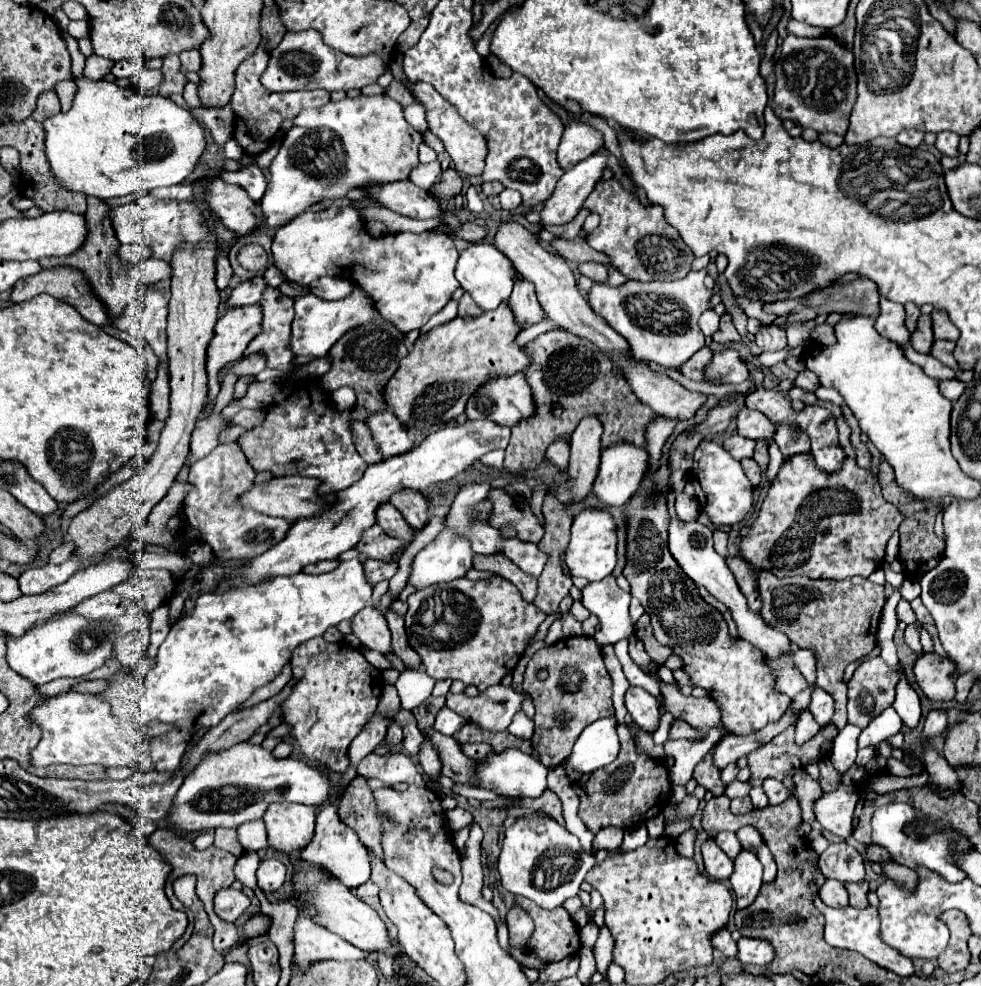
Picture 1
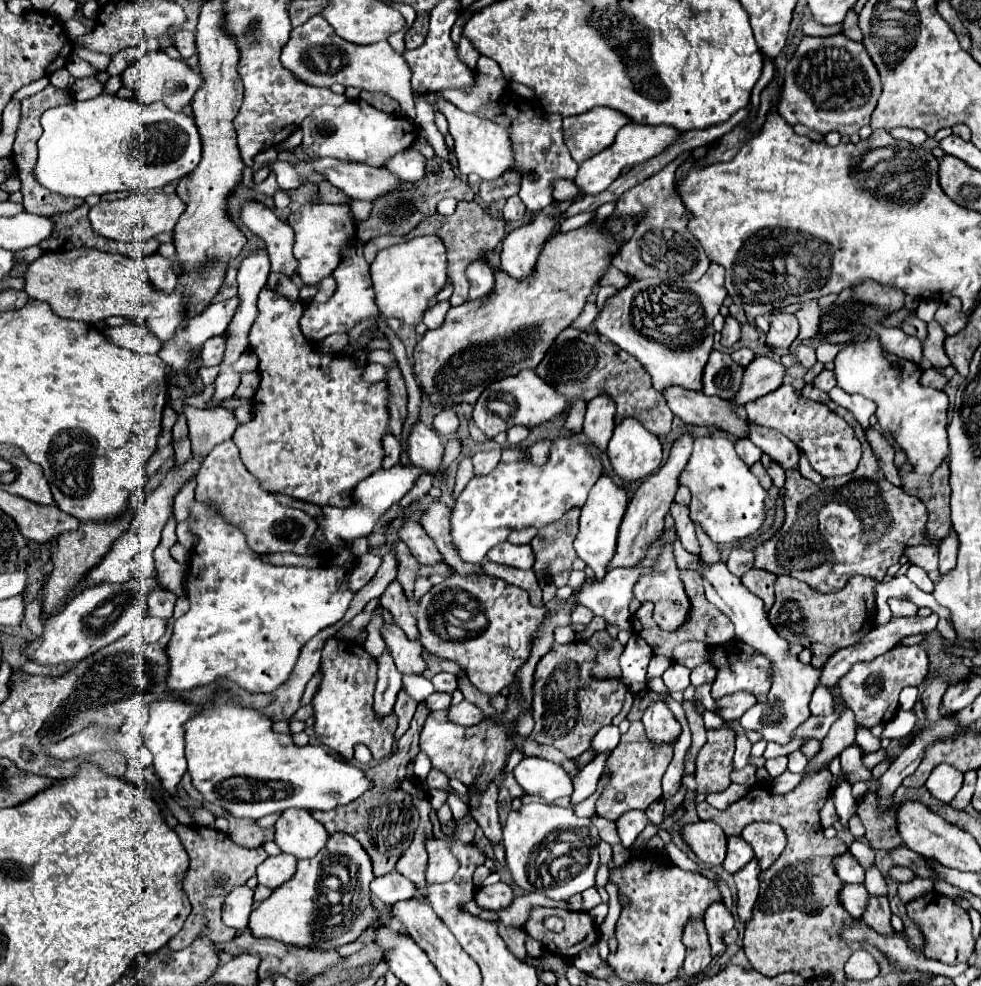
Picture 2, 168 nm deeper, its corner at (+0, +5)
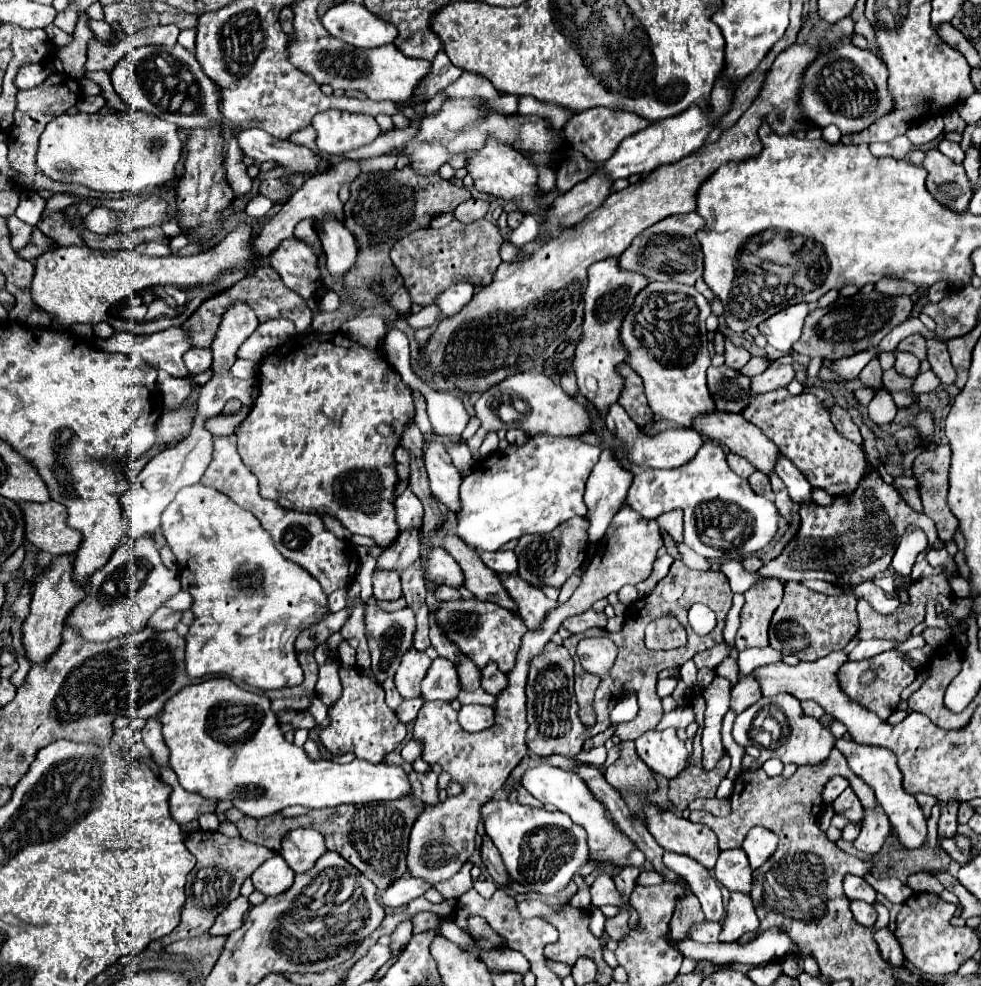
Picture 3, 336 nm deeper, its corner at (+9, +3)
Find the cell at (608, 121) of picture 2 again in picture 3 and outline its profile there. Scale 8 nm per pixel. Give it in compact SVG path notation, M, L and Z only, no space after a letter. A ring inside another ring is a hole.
M595 107L575 115L569 119L569 123L565 125L565 137L567 141L577 149L581 151L589 161L593 163L603 163L611 157L611 153L617 151L619 143L625 139L625 137L631 137L635 135L637 131L645 129L647 125L651 125L647 119L635 115L635 113L613 110L607 107Z

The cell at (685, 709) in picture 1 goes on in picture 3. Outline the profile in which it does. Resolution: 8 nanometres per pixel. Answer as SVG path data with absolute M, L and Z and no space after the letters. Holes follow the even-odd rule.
M753 675L743 677L731 691L731 707L735 709L735 713L743 713L747 707L755 705L759 699L761 699L761 689Z

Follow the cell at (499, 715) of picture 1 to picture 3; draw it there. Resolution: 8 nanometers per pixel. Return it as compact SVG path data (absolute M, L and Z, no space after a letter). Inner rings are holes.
M411 699L411 701L403 703L403 707L395 709L395 715L397 715L397 719L401 719L403 723L411 723L411 721L417 717L417 711L419 711L421 705L423 705L423 699Z

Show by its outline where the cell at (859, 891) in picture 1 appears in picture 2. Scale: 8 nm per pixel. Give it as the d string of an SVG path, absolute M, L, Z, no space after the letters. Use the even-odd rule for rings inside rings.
M870 895L862 919L864 919L870 927L876 927L876 931L892 931L888 899L886 899L886 897Z

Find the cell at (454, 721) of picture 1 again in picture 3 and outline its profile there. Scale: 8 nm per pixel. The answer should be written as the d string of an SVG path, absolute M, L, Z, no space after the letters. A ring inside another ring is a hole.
M463 705L459 711L459 725L465 731L485 731L495 725L495 711L487 705Z

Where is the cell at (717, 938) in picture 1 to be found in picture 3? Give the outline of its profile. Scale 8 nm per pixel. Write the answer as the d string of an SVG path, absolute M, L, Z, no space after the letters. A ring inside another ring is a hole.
M665 851L663 863L669 869L673 869L675 873L679 873L689 883L691 891L701 901L705 917L709 921L721 921L721 917L723 917L721 889L711 871L707 867L703 867L699 861L687 857L687 855L673 853L673 851Z

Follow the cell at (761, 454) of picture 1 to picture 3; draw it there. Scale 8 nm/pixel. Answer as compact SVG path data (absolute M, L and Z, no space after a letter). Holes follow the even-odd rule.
M771 475L771 485L773 485L773 493L775 493L775 505L779 509L779 513L787 519L787 523L791 523L791 509L793 509L793 501L787 493L787 487L783 485L783 481L777 475Z

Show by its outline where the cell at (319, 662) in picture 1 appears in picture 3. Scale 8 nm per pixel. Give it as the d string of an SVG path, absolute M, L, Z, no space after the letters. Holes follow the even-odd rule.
M345 669L339 671L343 683L341 699L329 709L331 725L321 731L321 743L333 753L353 753L359 759L367 759L371 763L381 763L387 753L391 753L407 735L405 723L401 723L395 713L385 703L385 693L379 685L375 685L361 669Z

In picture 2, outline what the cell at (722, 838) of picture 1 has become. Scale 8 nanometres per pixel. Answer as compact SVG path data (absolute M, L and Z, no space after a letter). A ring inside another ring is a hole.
M732 835L732 837L728 837L728 855L726 855L722 867L728 873L736 873L752 857L754 857L752 855L752 847L740 835Z

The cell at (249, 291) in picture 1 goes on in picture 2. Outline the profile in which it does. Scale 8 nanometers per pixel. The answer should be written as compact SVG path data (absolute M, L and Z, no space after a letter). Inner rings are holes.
M230 297L222 303L212 303L196 319L188 319L166 345L158 351L158 357L178 371L185 370L206 340L226 331L238 309L238 297Z

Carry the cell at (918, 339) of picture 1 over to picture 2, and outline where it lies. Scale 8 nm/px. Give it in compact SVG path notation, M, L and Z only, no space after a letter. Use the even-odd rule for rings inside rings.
M936 321L928 323L928 337L924 339L924 357L936 367L942 369L946 365L950 365L950 359L944 353L944 331Z

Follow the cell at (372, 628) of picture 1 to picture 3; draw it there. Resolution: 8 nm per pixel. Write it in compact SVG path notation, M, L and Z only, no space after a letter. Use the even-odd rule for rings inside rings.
M411 649L411 653L403 655L403 661L395 675L395 685L405 701L421 697L421 681L429 665L431 665L431 659L425 653L419 653L417 649Z

